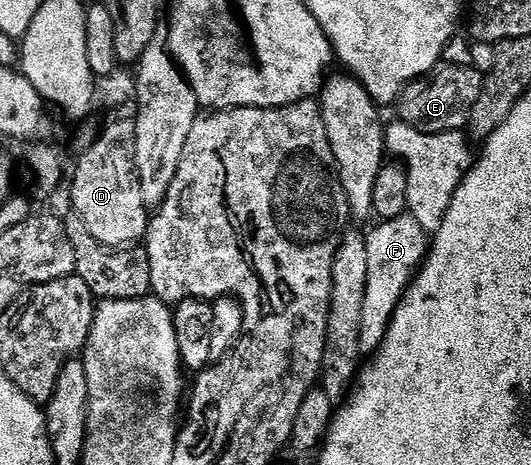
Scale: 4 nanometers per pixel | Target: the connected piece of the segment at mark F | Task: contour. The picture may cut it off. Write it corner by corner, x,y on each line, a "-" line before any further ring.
411,215
400,216
394,220
382,220
378,228
369,236
369,280
364,296
364,318
360,332
360,350
362,355
371,356
382,344
390,318
397,309
405,289
424,263
428,253
429,240
419,222

